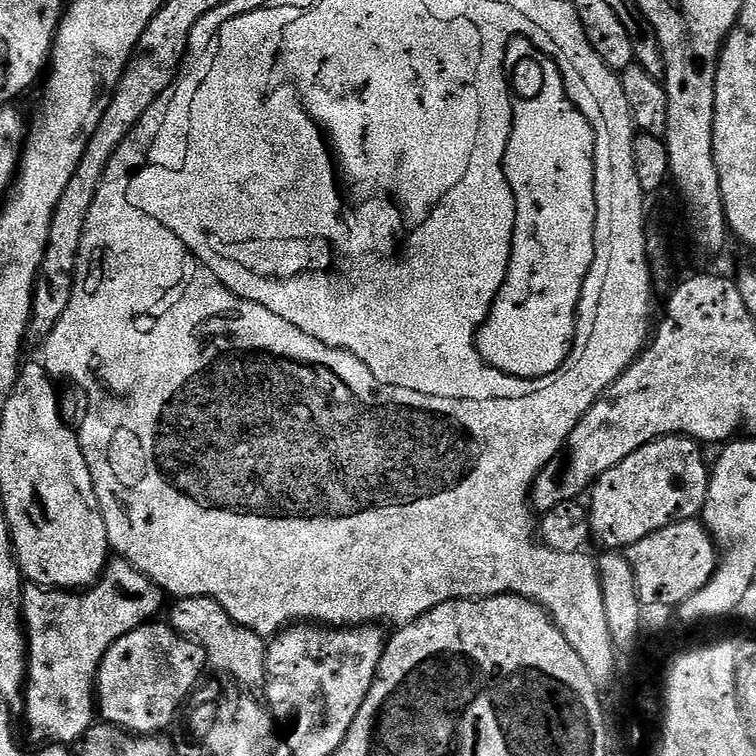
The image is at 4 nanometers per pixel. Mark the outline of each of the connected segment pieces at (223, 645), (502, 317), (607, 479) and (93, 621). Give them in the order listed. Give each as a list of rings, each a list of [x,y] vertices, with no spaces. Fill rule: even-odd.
[[[182,596],[173,604],[176,605],[170,617],[172,629],[200,644],[208,664],[225,672],[229,681],[239,684],[249,694],[263,693],[268,653],[265,637],[234,622],[234,618],[230,618],[228,611],[213,596]]]
[[[513,38],[508,41],[508,49],[504,55],[504,67],[510,77],[510,92],[512,98],[512,133],[506,146],[504,155],[504,173],[508,179],[510,190],[514,194],[516,203],[516,225],[512,235],[512,253],[510,266],[506,274],[506,282],[502,282],[502,290],[498,290],[495,302],[492,303],[490,314],[486,322],[476,334],[476,348],[480,357],[492,368],[505,372],[507,376],[517,376],[529,382],[536,382],[539,376],[551,377],[563,369],[568,354],[572,350],[572,338],[576,335],[576,308],[580,304],[582,286],[588,277],[590,266],[594,262],[594,226],[596,225],[596,199],[594,198],[594,170],[596,169],[596,139],[590,122],[577,108],[572,105],[568,97],[566,78],[560,73],[560,68],[555,60],[528,38]]]
[[[663,436],[606,470],[592,485],[592,501],[586,504],[591,539],[597,540],[604,550],[626,550],[677,520],[699,517],[704,510],[710,475],[709,461],[704,461],[700,451],[701,445],[687,436]]]
[[[119,558],[109,559],[108,564],[104,567],[104,573],[101,574],[99,580],[91,588],[83,590],[45,590],[39,584],[25,583],[20,598],[20,610],[22,613],[22,627],[26,633],[28,646],[28,666],[26,669],[26,683],[22,689],[22,701],[24,700],[25,706],[28,707],[28,720],[32,723],[33,730],[41,732],[48,739],[45,741],[51,742],[56,746],[72,746],[75,745],[76,741],[82,739],[86,734],[86,730],[90,730],[98,720],[96,675],[102,666],[102,658],[106,658],[106,650],[110,650],[110,646],[114,646],[114,642],[118,642],[118,638],[130,634],[130,630],[155,621],[159,617],[156,615],[159,614],[164,600],[166,601],[165,593],[161,592],[160,587],[153,580],[146,578],[146,574],[142,574],[129,560]]]

